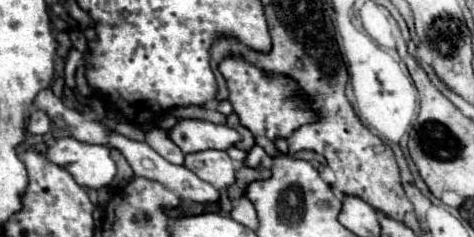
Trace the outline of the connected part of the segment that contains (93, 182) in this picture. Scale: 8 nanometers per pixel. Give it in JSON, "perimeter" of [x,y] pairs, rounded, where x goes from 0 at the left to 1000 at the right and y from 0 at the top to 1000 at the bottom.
{"perimeter":[[[116,599],[95,658],[133,700],[162,776],[196,802],[234,776],[243,743],[243,684],[230,624],[120,624]]]}

